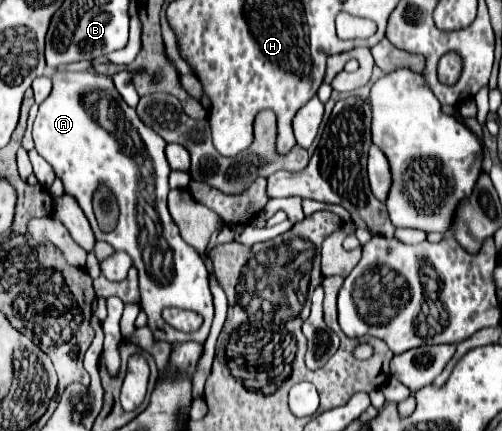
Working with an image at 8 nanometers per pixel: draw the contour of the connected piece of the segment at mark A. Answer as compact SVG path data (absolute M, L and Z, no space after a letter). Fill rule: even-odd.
M56 70L52 74L52 92L50 96L40 104L38 116L34 120L34 144L36 152L54 168L56 176L64 182L64 192L72 196L80 208L84 210L86 218L92 224L92 230L96 234L96 240L106 240L114 246L114 250L122 250L130 254L134 266L138 268L140 276L140 308L148 314L148 326L154 332L156 340L166 342L202 342L208 338L212 318L214 318L214 304L212 304L212 292L208 288L208 272L200 258L200 254L188 246L180 234L176 224L172 222L168 208L166 208L166 196L168 196L168 176L170 176L170 164L166 160L166 142L160 138L158 132L154 132L150 126L146 126L134 108L130 108L122 96L118 94L114 82L110 76L102 76L96 72L68 72L68 70ZM98 190L108 190L120 208L118 226L112 232L102 232L95 218L92 196ZM168 306L178 306L182 310L194 310L198 312L204 322L200 330L196 332L178 332L168 322L162 320L160 312Z

